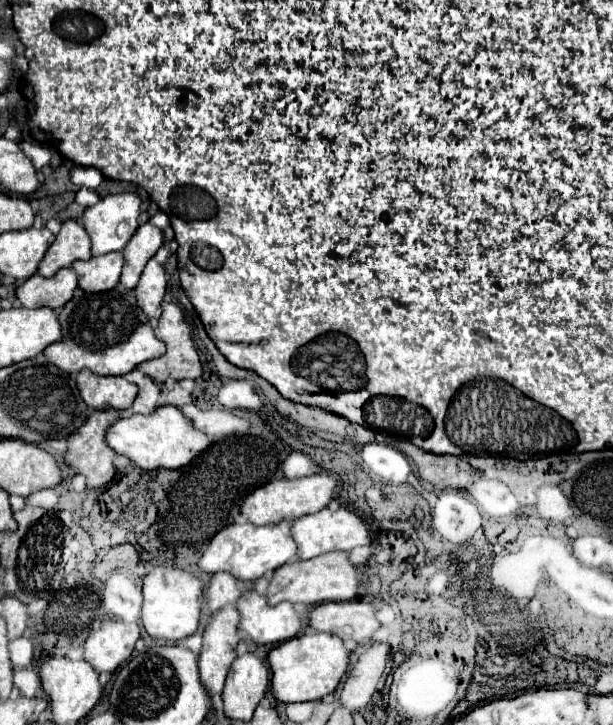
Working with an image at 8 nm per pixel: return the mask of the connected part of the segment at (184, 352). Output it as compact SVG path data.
M163 302L163 314L159 318L159 324L155 328L155 336L159 336L159 340L163 340L167 344L167 352L155 360L147 360L143 364L139 364L137 368L143 370L147 376L151 376L157 382L163 382L165 378L175 378L175 380L183 380L183 378L199 378L203 374L195 344L191 340L191 330L183 318L183 312L177 304L173 302Z

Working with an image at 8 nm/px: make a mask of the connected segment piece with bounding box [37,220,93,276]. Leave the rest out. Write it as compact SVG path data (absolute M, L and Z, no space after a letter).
M67 220L63 222L55 242L49 246L37 272L43 276L55 276L61 268L71 266L75 260L89 260L91 256L91 240L85 228L75 220Z

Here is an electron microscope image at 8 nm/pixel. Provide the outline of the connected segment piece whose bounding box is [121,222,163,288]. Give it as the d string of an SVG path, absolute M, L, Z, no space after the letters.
M141 224L139 232L135 232L135 236L131 238L131 244L127 244L127 248L123 250L125 256L125 266L121 272L121 282L127 288L135 288L145 264L155 256L155 252L163 246L163 232L153 226L153 224Z

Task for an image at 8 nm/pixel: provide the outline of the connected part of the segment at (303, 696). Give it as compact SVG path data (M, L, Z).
M329 632L301 634L297 638L283 642L281 646L273 648L267 656L273 672L271 678L273 696L283 704L293 704L321 700L323 696L333 694L349 668L349 654L351 652L345 648L343 640Z

